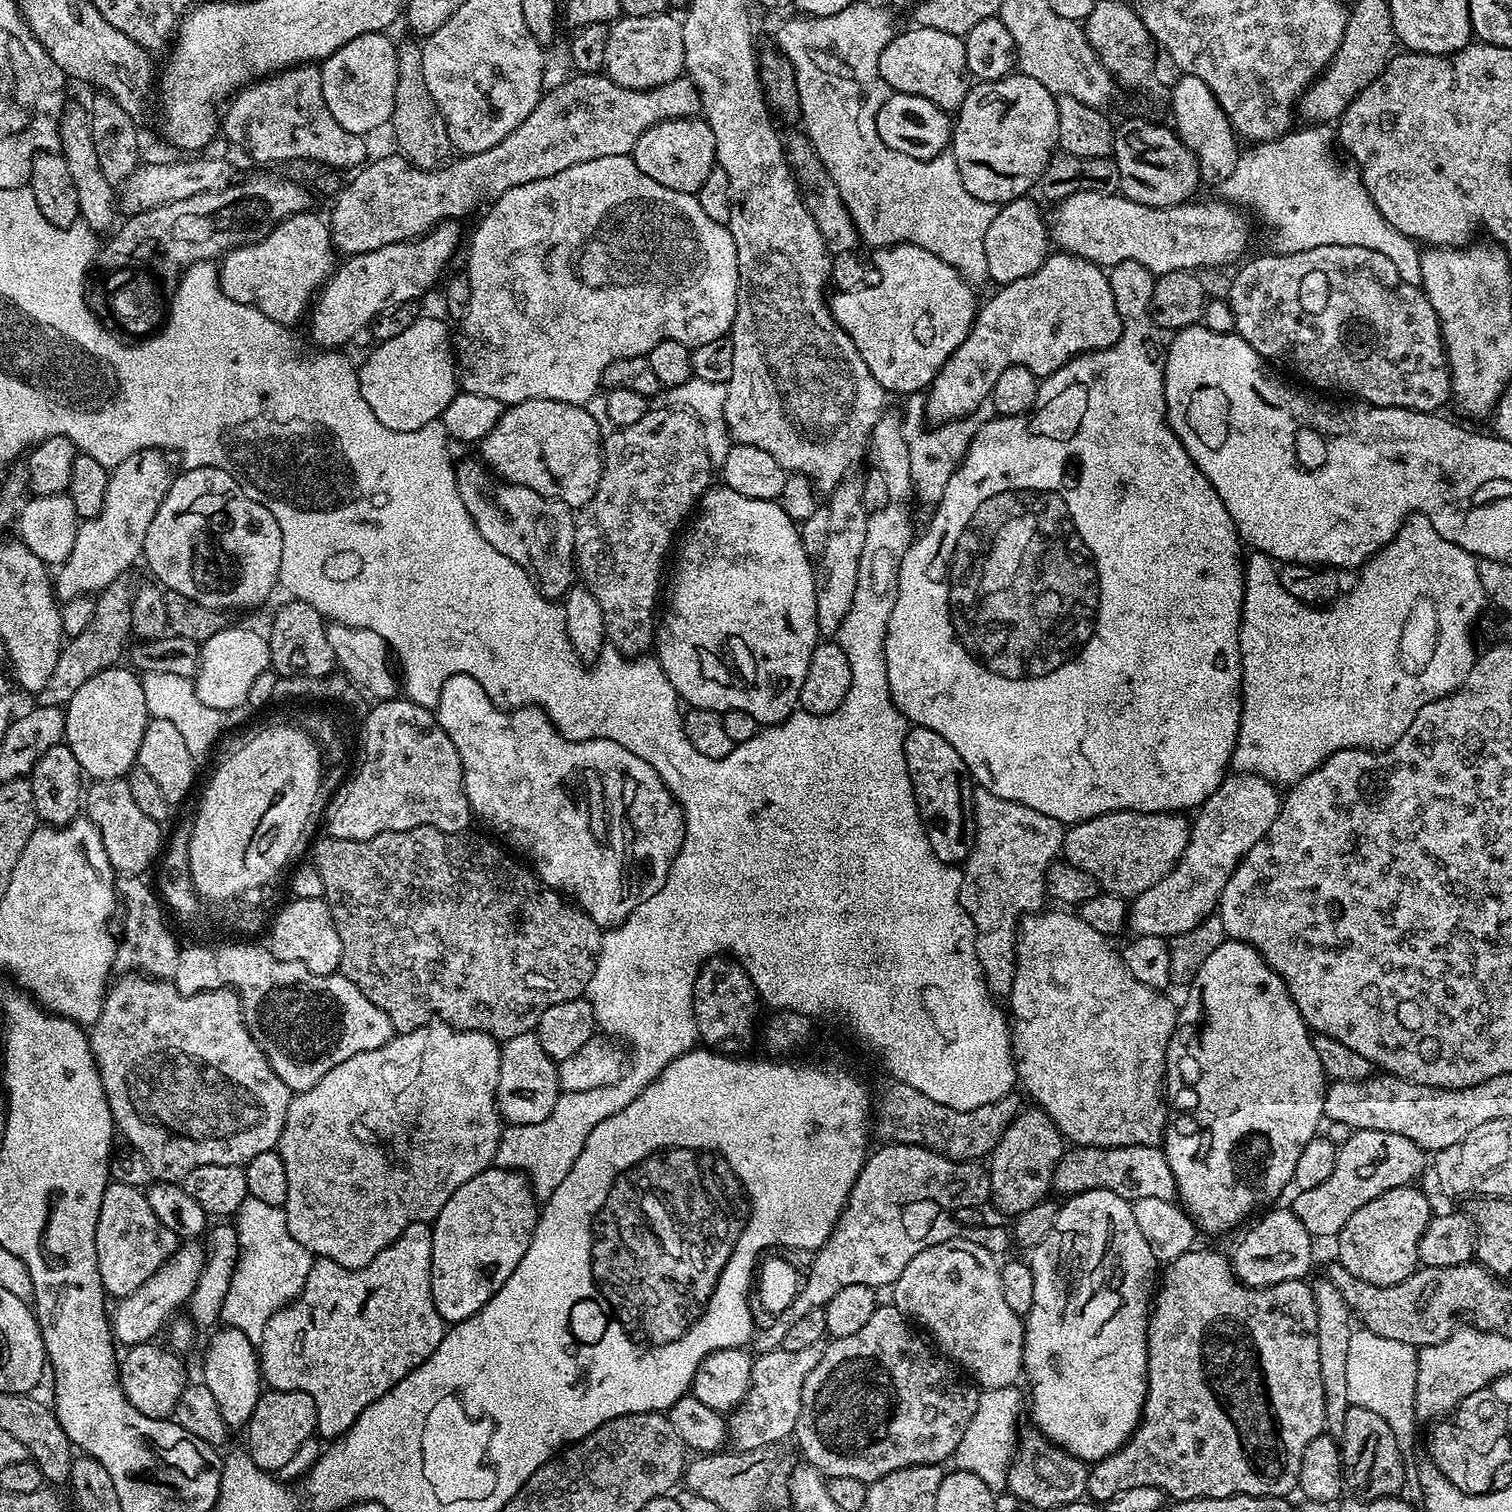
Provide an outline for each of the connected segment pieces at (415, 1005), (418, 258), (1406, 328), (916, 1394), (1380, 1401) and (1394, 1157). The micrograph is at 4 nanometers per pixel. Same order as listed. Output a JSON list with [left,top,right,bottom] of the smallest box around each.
[[311,826,602,1042],[307,218,460,350],[1228,244,1452,413],[794,1302,980,1485],[1346,1328,1419,1444],[1290,1128,1424,1238]]

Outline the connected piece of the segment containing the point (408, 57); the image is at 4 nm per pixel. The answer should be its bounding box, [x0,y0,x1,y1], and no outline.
[390,44,453,168]

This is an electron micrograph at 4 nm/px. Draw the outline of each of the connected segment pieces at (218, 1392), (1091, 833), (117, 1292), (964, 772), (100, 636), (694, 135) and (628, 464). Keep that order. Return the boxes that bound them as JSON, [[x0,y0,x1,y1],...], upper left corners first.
[[202,1326,262,1429],[1062,812,1190,898],[96,1182,178,1298],[904,727,976,865],[35,578,133,708],[630,118,717,194],[574,407,714,658]]

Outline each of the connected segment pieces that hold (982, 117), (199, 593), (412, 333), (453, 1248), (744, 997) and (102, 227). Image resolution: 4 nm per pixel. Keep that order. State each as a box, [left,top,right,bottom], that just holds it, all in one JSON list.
[[950,74,1058,204],[142,468,282,610],[358,314,458,432],[431,1167,538,1325],[692,955,762,1054],[58,103,118,234]]

